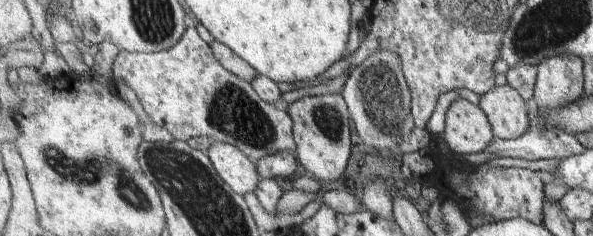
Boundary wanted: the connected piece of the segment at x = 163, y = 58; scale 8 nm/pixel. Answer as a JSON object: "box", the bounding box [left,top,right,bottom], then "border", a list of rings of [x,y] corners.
{"box":[113,24,297,163],"border":[[[189,24],[186,33],[171,49],[149,53],[120,49],[113,62],[113,81],[126,81],[151,121],[164,127],[175,139],[185,142],[191,137],[201,137],[206,142],[230,143],[255,163],[284,151],[297,157],[294,119],[289,111],[269,103],[252,82],[223,67],[195,26]]]}

